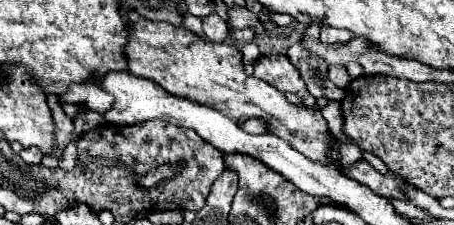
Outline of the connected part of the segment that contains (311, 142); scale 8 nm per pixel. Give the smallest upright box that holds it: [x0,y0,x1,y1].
[124,19,330,163]

